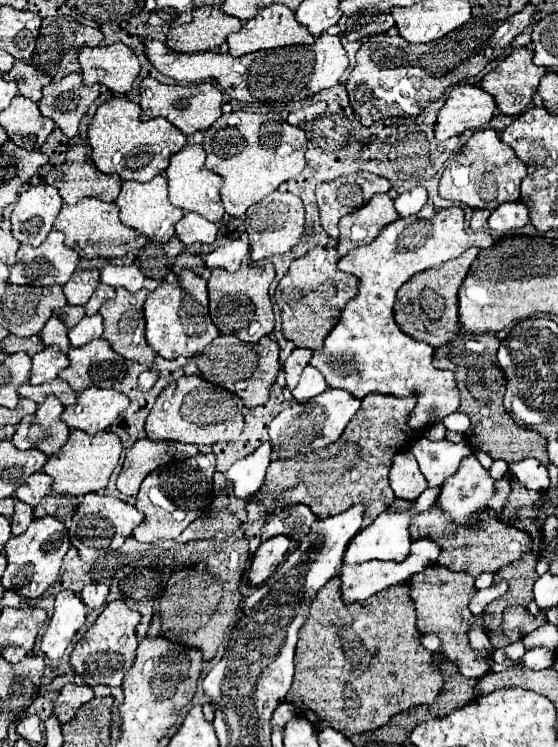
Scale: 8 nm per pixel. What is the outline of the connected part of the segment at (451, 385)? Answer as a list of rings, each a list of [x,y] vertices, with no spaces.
[[[425,204],[417,216],[397,218],[381,230],[381,234],[367,246],[359,246],[343,256],[337,264],[339,270],[355,274],[361,280],[357,296],[345,306],[341,320],[325,338],[323,352],[315,352],[311,364],[323,372],[329,388],[349,390],[353,396],[363,398],[371,392],[407,396],[417,392],[417,408],[409,416],[409,426],[419,430],[425,424],[441,422],[459,406],[459,392],[451,370],[433,366],[433,348],[417,342],[397,326],[393,318],[393,304],[397,290],[417,272],[457,258],[471,246],[489,248],[493,236],[487,232],[467,234],[463,228],[463,210],[459,206],[437,210]]]

